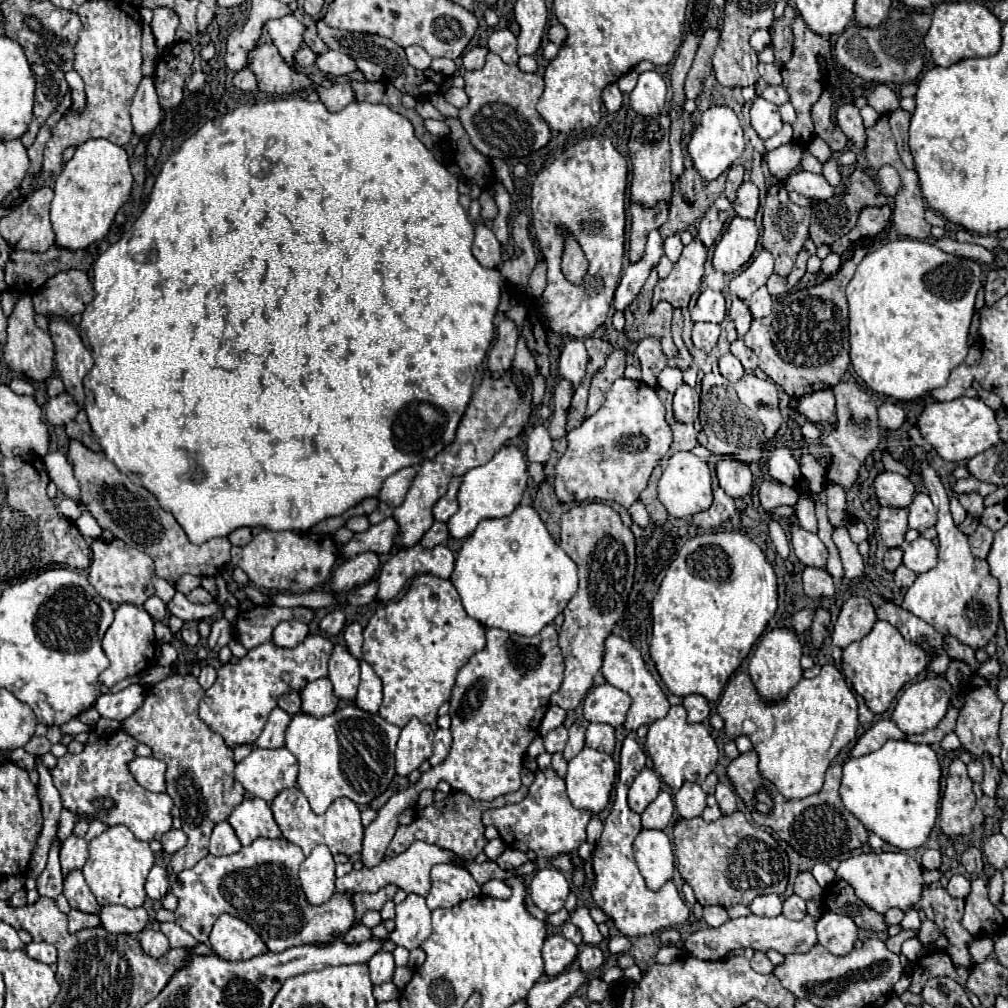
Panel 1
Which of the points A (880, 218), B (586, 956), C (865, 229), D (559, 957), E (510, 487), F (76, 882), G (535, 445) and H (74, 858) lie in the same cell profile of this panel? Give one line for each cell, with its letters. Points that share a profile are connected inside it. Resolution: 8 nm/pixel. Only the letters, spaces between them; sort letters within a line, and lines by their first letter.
A C
B
D
E
F
G
H

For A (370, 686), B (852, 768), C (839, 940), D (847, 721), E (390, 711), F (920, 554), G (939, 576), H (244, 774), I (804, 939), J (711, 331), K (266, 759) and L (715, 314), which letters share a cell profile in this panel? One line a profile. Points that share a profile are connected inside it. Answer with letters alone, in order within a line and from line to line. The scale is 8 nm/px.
A
B
C
D
E
F
G
H K
I
J
L

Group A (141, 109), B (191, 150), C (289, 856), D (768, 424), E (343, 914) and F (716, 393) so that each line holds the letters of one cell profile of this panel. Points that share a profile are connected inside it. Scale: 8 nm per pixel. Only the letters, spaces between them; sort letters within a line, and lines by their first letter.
A
B
C E
D F

